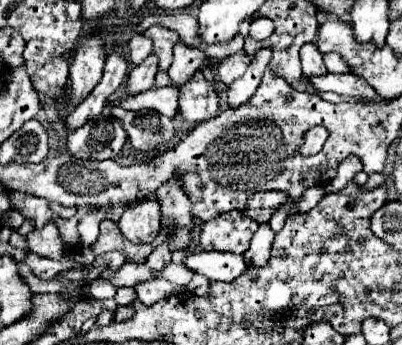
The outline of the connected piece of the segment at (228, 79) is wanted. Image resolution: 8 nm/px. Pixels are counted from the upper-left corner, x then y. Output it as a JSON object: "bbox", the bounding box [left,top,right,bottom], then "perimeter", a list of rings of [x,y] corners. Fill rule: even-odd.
{"bbox":[217,50,249,86],"perimeter":[[[239,50],[231,56],[227,56],[225,60],[217,62],[217,78],[225,84],[231,86],[233,80],[237,80],[239,76],[245,74],[245,68],[249,66],[249,60],[245,56],[245,50]]]}

